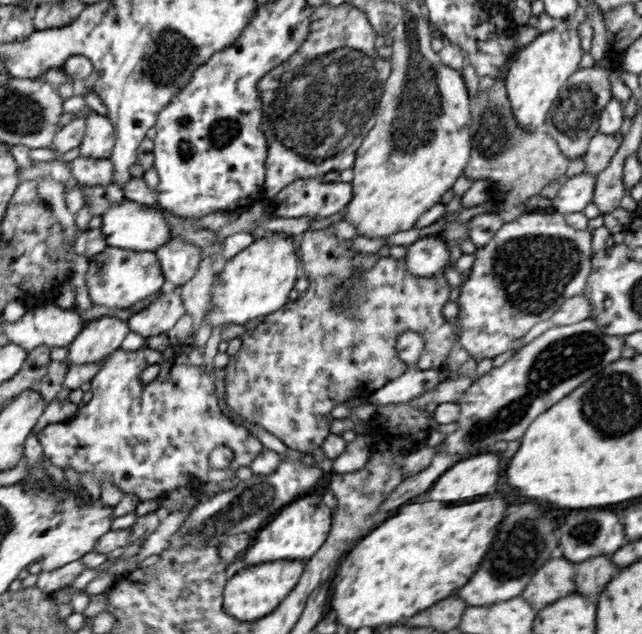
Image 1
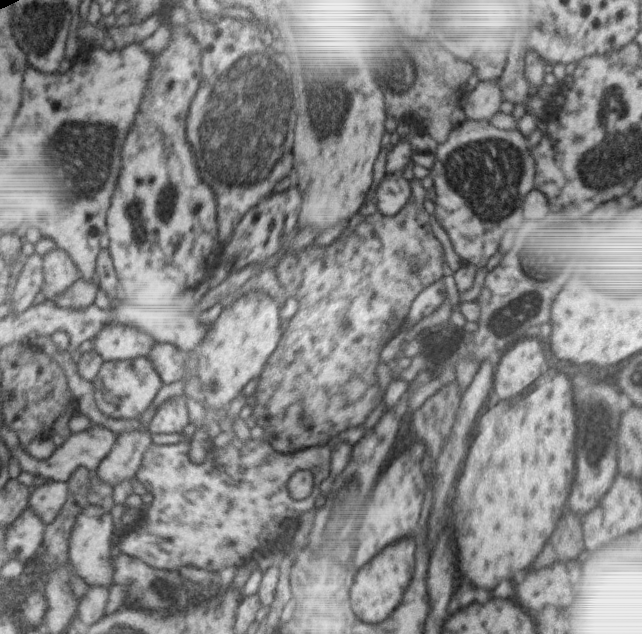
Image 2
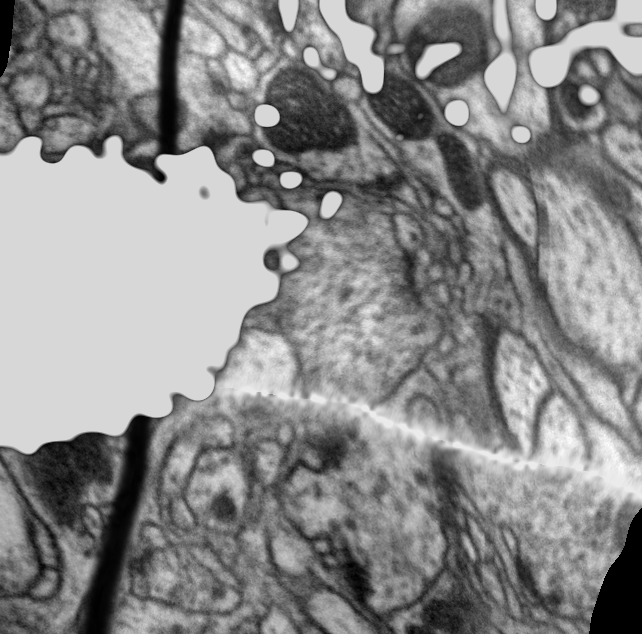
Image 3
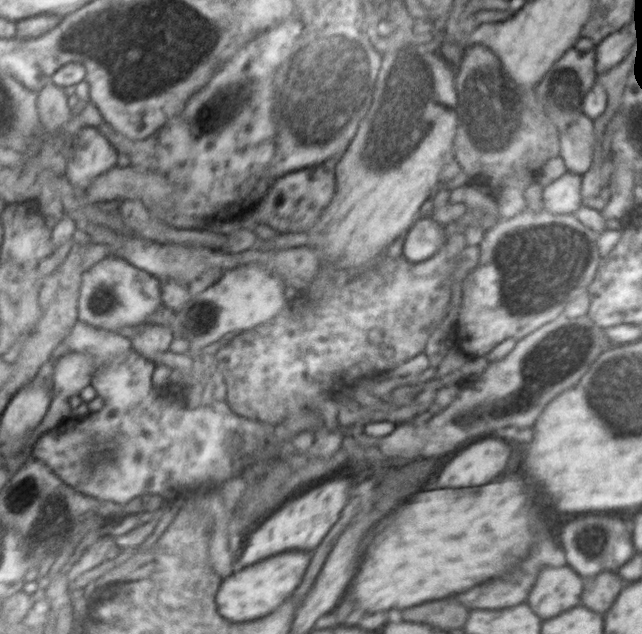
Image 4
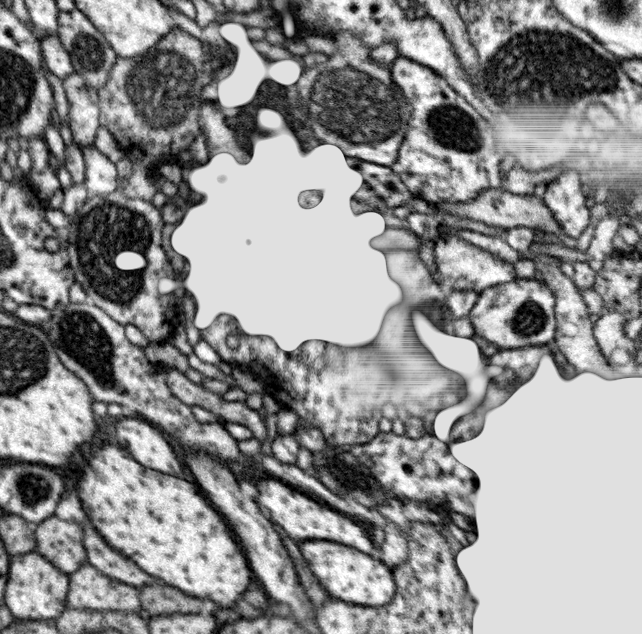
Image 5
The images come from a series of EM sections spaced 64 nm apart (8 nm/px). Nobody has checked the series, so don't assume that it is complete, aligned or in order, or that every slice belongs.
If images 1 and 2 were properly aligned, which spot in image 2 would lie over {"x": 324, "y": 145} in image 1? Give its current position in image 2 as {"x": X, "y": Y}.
{"x": 262, "y": 163}

